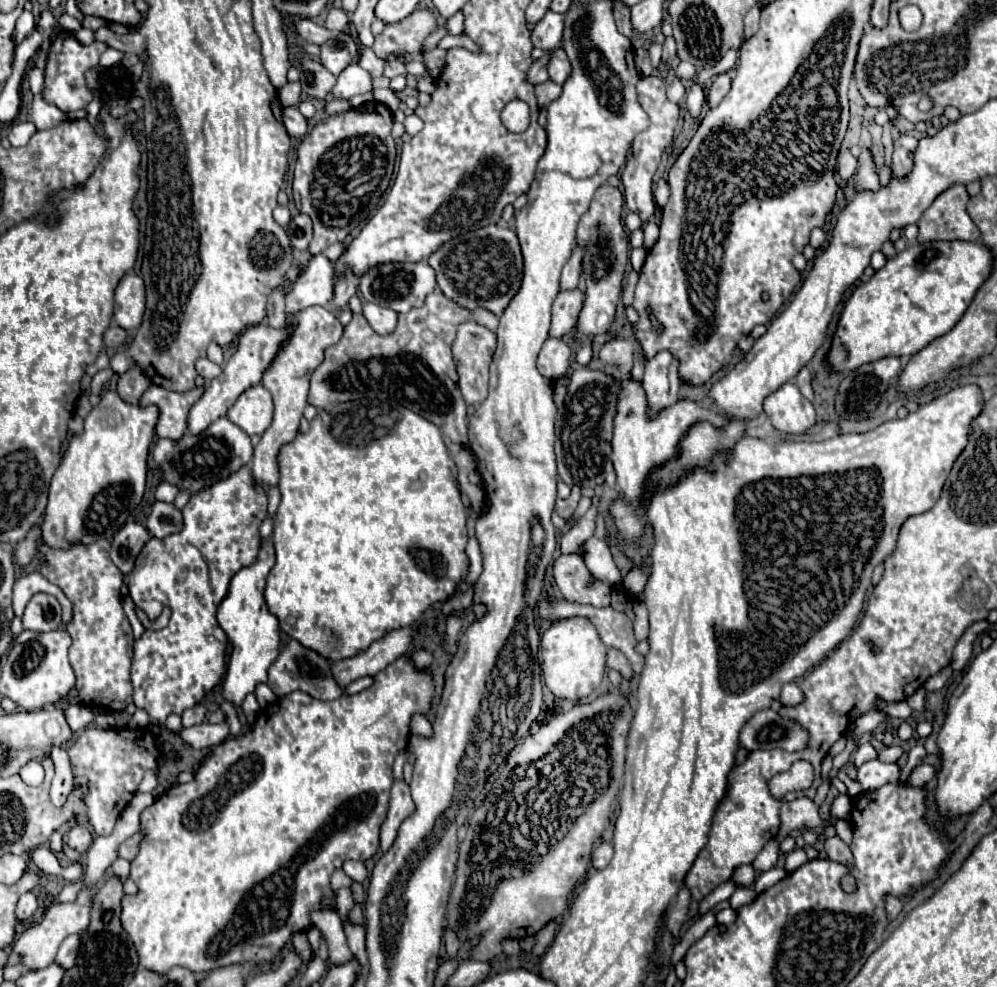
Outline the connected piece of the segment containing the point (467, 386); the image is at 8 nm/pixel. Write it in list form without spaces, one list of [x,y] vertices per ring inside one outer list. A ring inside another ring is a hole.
[[[468,320],[458,326],[458,336],[452,344],[452,354],[454,362],[458,366],[458,376],[460,376],[460,392],[466,400],[466,404],[476,406],[488,396],[488,366],[492,362],[492,354],[496,350],[496,334],[490,332],[488,328],[480,326],[476,320]]]

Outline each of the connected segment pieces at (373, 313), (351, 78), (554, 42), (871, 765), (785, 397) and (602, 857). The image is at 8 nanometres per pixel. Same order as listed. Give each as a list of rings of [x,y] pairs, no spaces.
[[[364,302],[364,316],[370,322],[370,326],[374,328],[374,332],[380,334],[380,336],[386,336],[386,334],[396,330],[398,314],[390,308],[382,308],[382,306]]]
[[[350,64],[348,68],[344,68],[332,90],[336,98],[344,98],[344,100],[350,100],[352,96],[366,92],[372,92],[372,76],[360,64]]]
[[[546,12],[544,18],[532,30],[532,42],[536,48],[542,50],[552,50],[560,46],[562,36],[564,36],[564,14],[558,12]]]
[[[870,760],[858,768],[858,782],[862,790],[876,790],[888,782],[896,782],[900,778],[898,762],[884,764],[880,760]]]
[[[786,382],[764,400],[764,412],[772,426],[786,434],[806,434],[816,424],[814,406],[792,382]]]
[[[600,840],[594,850],[592,850],[592,866],[602,870],[606,868],[606,864],[612,860],[612,854],[614,854],[614,846],[612,842],[606,842],[606,840]]]

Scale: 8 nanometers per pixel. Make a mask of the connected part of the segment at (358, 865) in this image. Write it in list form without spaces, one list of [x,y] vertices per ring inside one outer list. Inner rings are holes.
[[[348,860],[344,866],[342,866],[342,870],[354,880],[354,882],[364,882],[366,880],[366,876],[368,876],[368,870],[366,870],[366,866],[362,864],[362,862],[352,862],[352,860]]]

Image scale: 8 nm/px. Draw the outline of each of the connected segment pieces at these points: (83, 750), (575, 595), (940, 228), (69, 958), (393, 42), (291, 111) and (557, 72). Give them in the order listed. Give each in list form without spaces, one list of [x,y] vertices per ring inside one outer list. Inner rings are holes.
[[[86,728],[78,734],[74,744],[68,748],[74,782],[88,784],[90,794],[86,798],[88,806],[88,824],[96,836],[108,836],[114,830],[114,824],[126,804],[134,798],[138,784],[142,782],[146,768],[160,766],[160,752],[154,746],[152,736],[144,730],[128,730],[128,728]],[[144,736],[148,736],[148,748],[144,746]]]
[[[560,554],[552,564],[552,572],[566,600],[598,608],[610,606],[612,586],[594,580],[580,554]]]
[[[952,186],[942,192],[918,220],[918,242],[966,240],[978,242],[980,232],[966,212],[970,196],[966,186]]]
[[[72,934],[72,936],[68,936],[68,938],[62,942],[62,946],[60,946],[58,954],[56,954],[58,964],[62,964],[66,970],[68,970],[68,968],[72,968],[72,966],[76,964],[80,938],[82,938],[82,934]]]
[[[416,10],[406,20],[388,24],[384,32],[376,36],[376,56],[386,58],[390,52],[420,52],[424,38],[436,30],[436,18],[436,12]]]
[[[296,106],[284,108],[284,126],[292,138],[300,138],[306,134],[306,118]]]
[[[554,50],[552,60],[548,64],[548,72],[550,72],[550,80],[554,80],[556,84],[564,84],[570,78],[572,66],[564,50]]]

